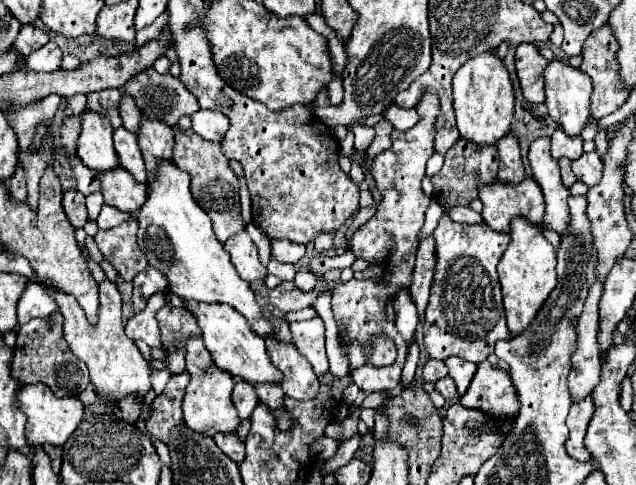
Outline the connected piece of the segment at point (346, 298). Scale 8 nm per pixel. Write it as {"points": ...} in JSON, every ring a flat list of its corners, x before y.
{"points":[[431,91,423,93,423,97,419,99,415,109,419,113,417,125,407,131,393,129,393,133,391,133,393,145,389,149,381,151,373,159,371,173,373,173,373,179,375,179,377,189,383,195,383,199,377,207,377,213,349,237,349,249,357,257,373,261,376,266,382,268,383,273,380,277,366,281,353,278,346,283,339,284,333,289,333,297,331,297,335,321,345,325,345,333,339,335,343,353,345,353,349,339,357,339,359,343,371,345,371,339,379,337,379,335,393,339,393,343,397,347,397,359,389,367,375,367,371,363,365,363,363,367,353,371,353,383,359,385,361,389,365,389,365,393,373,393,379,389,393,389,399,383,401,369,403,369,405,357,407,357,407,345,395,329,393,297,400,292,400,288,404,290,409,288,415,249,417,249,417,233,423,227,425,209,431,201,421,189,421,179,425,177,427,159,435,153,433,151,433,141,437,135,435,121,439,117,439,109,441,109,439,95,431,93]]}

